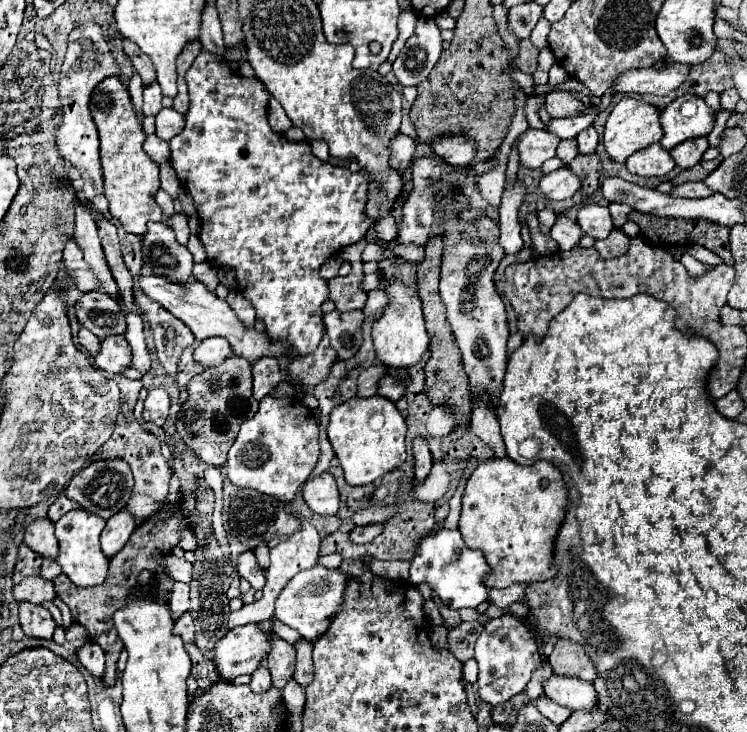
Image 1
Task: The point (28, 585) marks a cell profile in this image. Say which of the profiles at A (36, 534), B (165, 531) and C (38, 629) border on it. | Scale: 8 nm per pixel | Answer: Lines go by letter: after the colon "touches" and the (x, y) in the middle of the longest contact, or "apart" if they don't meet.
A: apart
B: touches (54, 588)
C: touches (30, 602)

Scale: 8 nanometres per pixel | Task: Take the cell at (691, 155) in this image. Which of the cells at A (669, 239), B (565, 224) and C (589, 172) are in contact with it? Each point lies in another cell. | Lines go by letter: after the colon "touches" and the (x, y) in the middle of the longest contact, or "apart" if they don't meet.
A: apart
B: apart
C: apart

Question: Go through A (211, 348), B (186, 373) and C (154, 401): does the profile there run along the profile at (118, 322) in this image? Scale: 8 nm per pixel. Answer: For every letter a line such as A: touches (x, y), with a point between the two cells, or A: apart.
A: apart
B: apart
C: apart

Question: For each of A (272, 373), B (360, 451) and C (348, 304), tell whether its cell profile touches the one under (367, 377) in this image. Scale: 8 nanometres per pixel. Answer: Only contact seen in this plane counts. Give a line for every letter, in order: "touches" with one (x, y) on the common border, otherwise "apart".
A: apart
B: touches (365, 397)
C: apart

